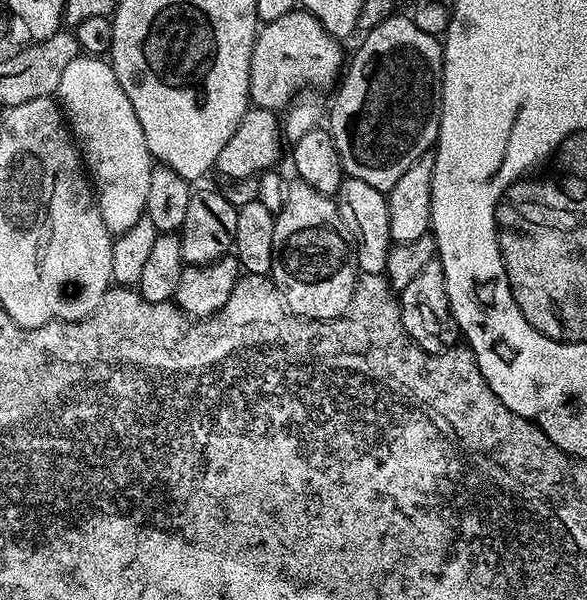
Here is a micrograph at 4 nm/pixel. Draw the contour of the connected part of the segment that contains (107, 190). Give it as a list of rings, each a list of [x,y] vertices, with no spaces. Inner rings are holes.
[[[78,56],[63,68],[55,95],[95,191],[97,207],[115,236],[127,232],[145,213],[147,187],[155,159],[149,153],[139,116],[119,84],[112,65],[101,56]]]

